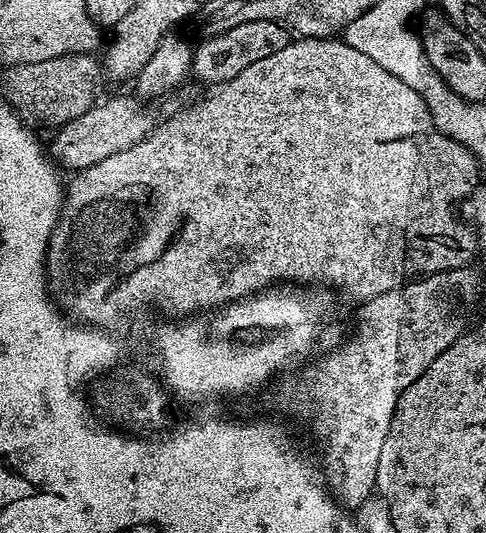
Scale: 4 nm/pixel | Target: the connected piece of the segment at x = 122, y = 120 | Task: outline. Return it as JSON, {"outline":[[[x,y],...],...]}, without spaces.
{"outline":[[[135,94],[114,95],[110,99],[97,101],[82,117],[74,117],[74,121],[63,123],[55,128],[50,143],[50,155],[61,168],[68,173],[84,171],[98,161],[106,161],[106,157],[114,157],[114,153],[122,153],[122,149],[130,149],[130,145],[138,145],[151,133],[154,120]]]}

